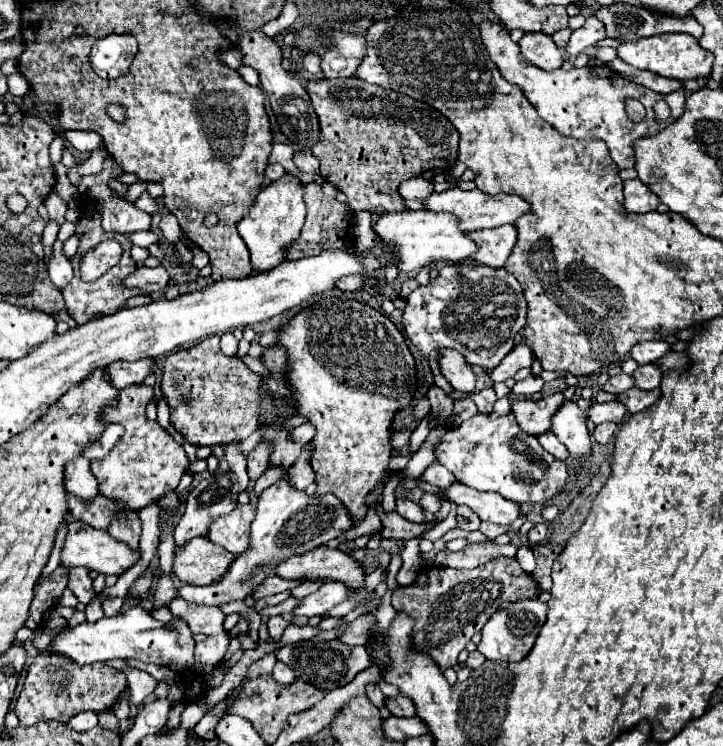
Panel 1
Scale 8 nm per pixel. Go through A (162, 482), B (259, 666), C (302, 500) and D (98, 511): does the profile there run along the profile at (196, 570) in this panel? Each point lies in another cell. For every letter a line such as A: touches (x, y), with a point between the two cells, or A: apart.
A: apart
B: apart
C: touches (212, 581)
D: apart

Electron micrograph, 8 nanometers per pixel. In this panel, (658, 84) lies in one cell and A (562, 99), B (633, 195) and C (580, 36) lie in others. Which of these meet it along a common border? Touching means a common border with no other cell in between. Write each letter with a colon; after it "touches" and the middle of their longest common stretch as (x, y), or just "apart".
A: touches (639, 84)
B: apart
C: apart

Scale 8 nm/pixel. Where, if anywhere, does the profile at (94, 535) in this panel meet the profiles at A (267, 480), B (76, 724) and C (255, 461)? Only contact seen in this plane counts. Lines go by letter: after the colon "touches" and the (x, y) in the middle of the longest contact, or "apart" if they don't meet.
A: apart
B: apart
C: apart

